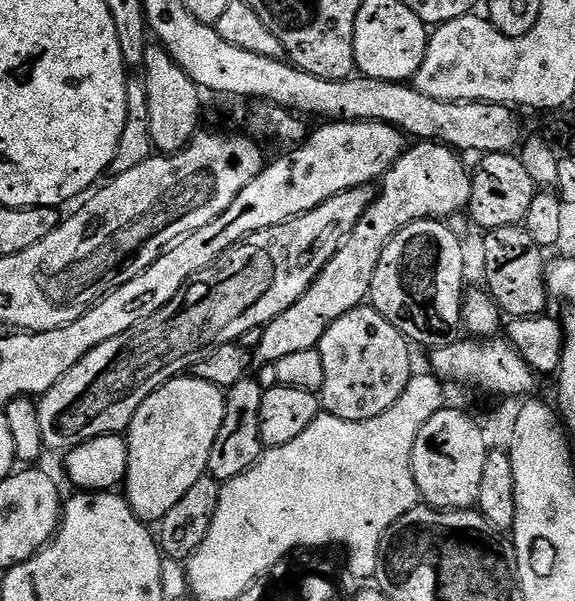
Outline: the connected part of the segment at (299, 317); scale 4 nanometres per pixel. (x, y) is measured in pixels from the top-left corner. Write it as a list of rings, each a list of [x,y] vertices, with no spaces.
[[[416,141],[405,148],[404,154],[384,174],[376,200],[344,240],[334,259],[316,276],[316,282],[298,303],[264,326],[262,343],[254,351],[257,362],[275,365],[285,355],[317,348],[322,335],[326,335],[326,327],[334,319],[342,319],[346,311],[354,311],[369,300],[378,259],[382,259],[382,251],[386,251],[397,233],[415,221],[448,219],[467,210],[472,198],[472,173],[460,157],[463,156],[457,150],[435,141]]]

